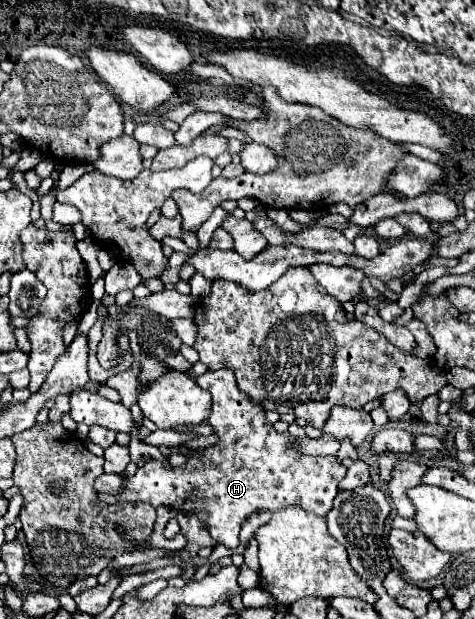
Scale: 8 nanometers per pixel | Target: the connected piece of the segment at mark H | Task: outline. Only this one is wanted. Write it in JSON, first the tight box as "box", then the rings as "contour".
{"box":[98,369,346,549],"contour":[[[226,369],[208,371],[196,379],[204,389],[212,393],[212,415],[208,423],[214,427],[214,433],[220,437],[216,447],[208,447],[202,453],[202,459],[190,457],[186,465],[176,469],[164,469],[160,461],[148,461],[139,467],[134,476],[128,477],[124,495],[98,495],[104,503],[124,503],[124,501],[142,501],[152,507],[168,505],[178,511],[206,509],[210,511],[210,535],[216,543],[236,549],[240,545],[242,523],[256,511],[282,511],[288,507],[300,507],[314,515],[326,515],[332,507],[334,497],[338,495],[338,483],[346,475],[346,467],[332,455],[326,457],[304,457],[296,453],[290,443],[294,441],[288,433],[276,433],[272,425],[264,423],[264,409],[258,407],[252,399],[246,399],[234,383],[234,373]]]}

